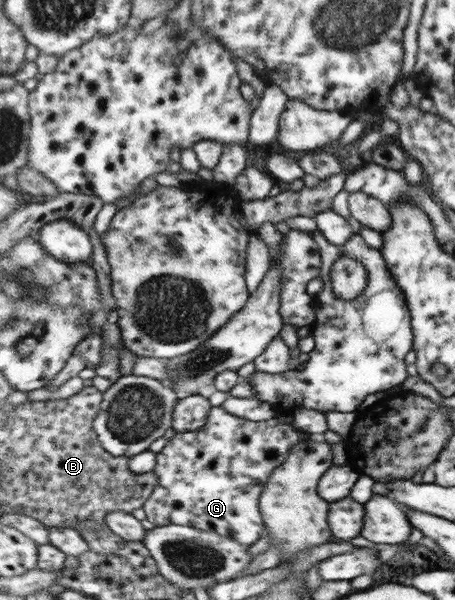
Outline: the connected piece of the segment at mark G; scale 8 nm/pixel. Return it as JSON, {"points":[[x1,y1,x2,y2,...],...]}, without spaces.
{"points":[[221,405,212,407,208,422,202,431,178,432,169,439,159,453,155,467,159,488,144,505,148,521,156,527,167,525,191,526,207,532,217,532,223,537,233,537,243,545,252,546,266,532,260,500,270,477,288,459,294,445,301,437,291,424,274,417,269,421,249,421,237,417]]}

